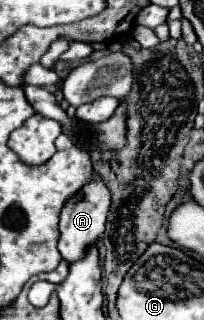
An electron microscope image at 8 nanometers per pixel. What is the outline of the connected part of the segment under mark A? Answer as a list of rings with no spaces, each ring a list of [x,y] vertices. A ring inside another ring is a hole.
[[[94,174],[94,182],[90,182],[84,190],[82,196],[76,200],[70,200],[70,204],[66,202],[62,214],[60,214],[60,238],[58,238],[58,252],[66,262],[76,262],[76,258],[84,258],[86,250],[92,246],[92,242],[96,242],[102,232],[104,232],[104,224],[106,224],[106,216],[110,210],[110,192],[106,190],[102,178],[98,174]]]

